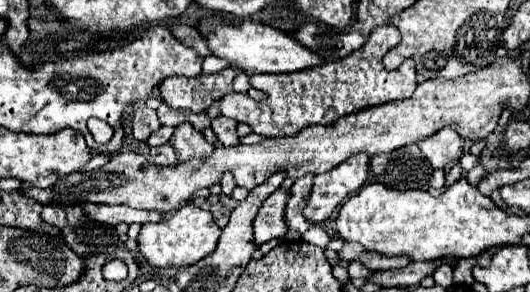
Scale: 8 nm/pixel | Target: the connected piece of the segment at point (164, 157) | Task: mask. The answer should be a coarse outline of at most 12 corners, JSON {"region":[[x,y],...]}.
{"region":[[169,142],[151,148],[151,160],[159,166],[177,162]]}

